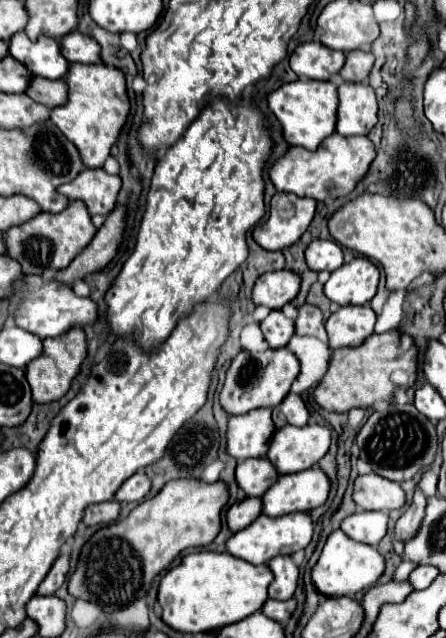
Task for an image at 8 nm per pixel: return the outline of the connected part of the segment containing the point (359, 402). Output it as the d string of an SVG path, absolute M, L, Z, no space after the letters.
M384 332L384 334L372 334L364 340L364 344L356 348L340 348L334 350L330 368L322 382L314 390L314 400L330 410L330 412L348 412L352 408L368 408L382 400L390 400L396 392L396 386L390 380L390 374L396 370L402 370L408 374L406 388L416 384L416 366L418 366L418 348L412 344L408 350L400 348L400 332Z

